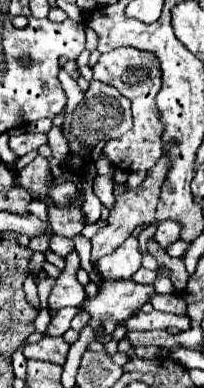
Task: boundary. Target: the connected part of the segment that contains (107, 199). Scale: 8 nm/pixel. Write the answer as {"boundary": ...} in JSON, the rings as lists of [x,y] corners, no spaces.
{"boundary":[[[102,152],[98,161],[96,161],[97,175],[94,178],[94,193],[98,196],[102,204],[112,209],[115,204],[113,188],[113,167],[106,155]]]}

